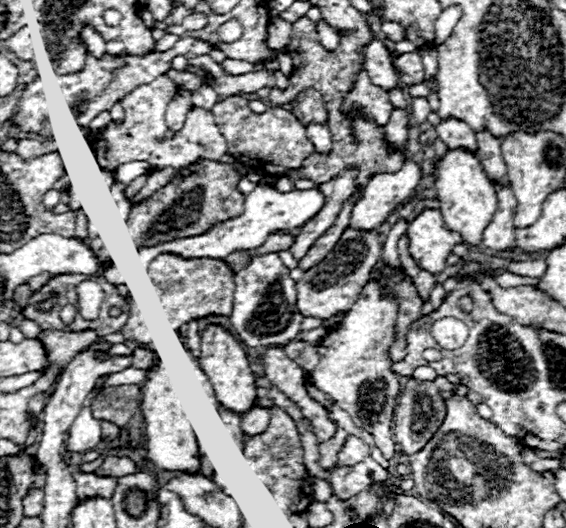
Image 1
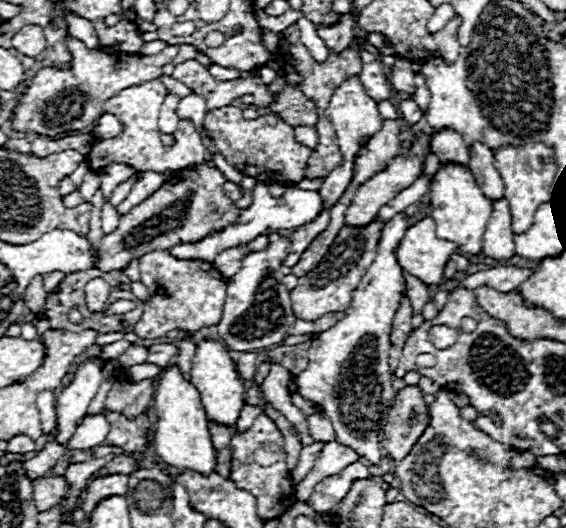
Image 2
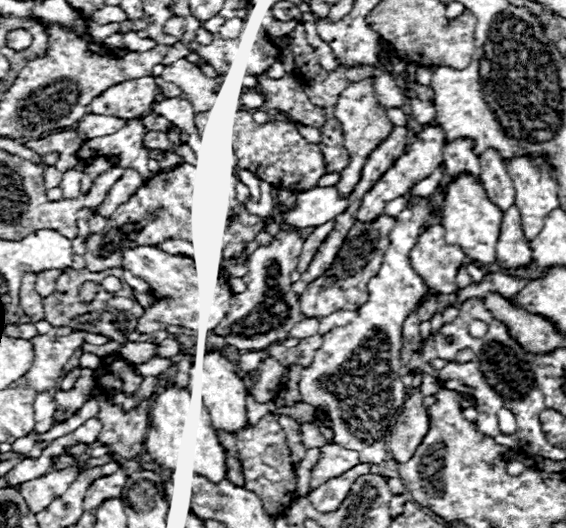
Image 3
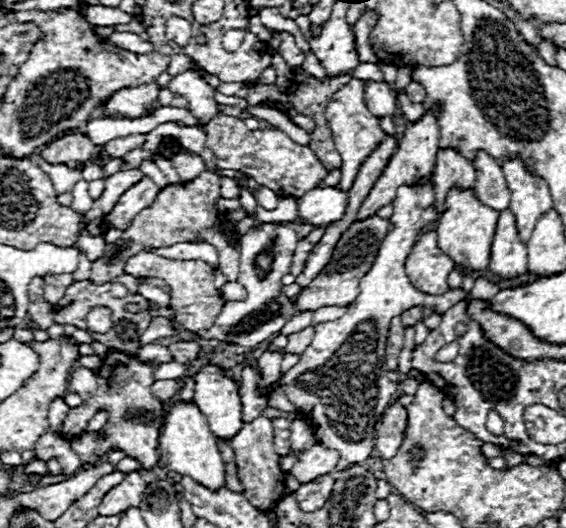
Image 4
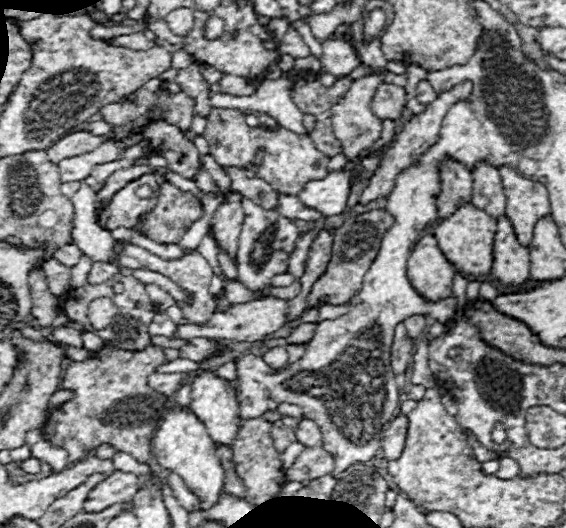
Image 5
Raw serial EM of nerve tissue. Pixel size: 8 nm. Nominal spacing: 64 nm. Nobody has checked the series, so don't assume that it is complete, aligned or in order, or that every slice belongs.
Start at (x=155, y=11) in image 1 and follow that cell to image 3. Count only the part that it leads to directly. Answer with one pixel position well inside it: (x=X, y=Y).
(x=131, y=5)

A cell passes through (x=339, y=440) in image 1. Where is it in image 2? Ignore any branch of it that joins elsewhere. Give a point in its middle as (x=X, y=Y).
(x=307, y=458)

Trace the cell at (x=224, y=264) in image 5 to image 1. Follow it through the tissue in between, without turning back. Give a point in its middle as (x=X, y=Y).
(x=199, y=197)

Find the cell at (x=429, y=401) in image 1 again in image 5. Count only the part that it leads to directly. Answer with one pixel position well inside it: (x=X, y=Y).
(x=394, y=438)

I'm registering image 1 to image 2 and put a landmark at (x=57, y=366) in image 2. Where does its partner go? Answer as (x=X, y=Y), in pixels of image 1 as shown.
(x=49, y=370)

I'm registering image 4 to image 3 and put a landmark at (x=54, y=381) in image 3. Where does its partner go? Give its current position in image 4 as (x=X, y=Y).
(x=64, y=385)

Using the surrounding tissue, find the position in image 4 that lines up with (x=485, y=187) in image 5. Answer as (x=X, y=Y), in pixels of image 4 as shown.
(x=489, y=186)

